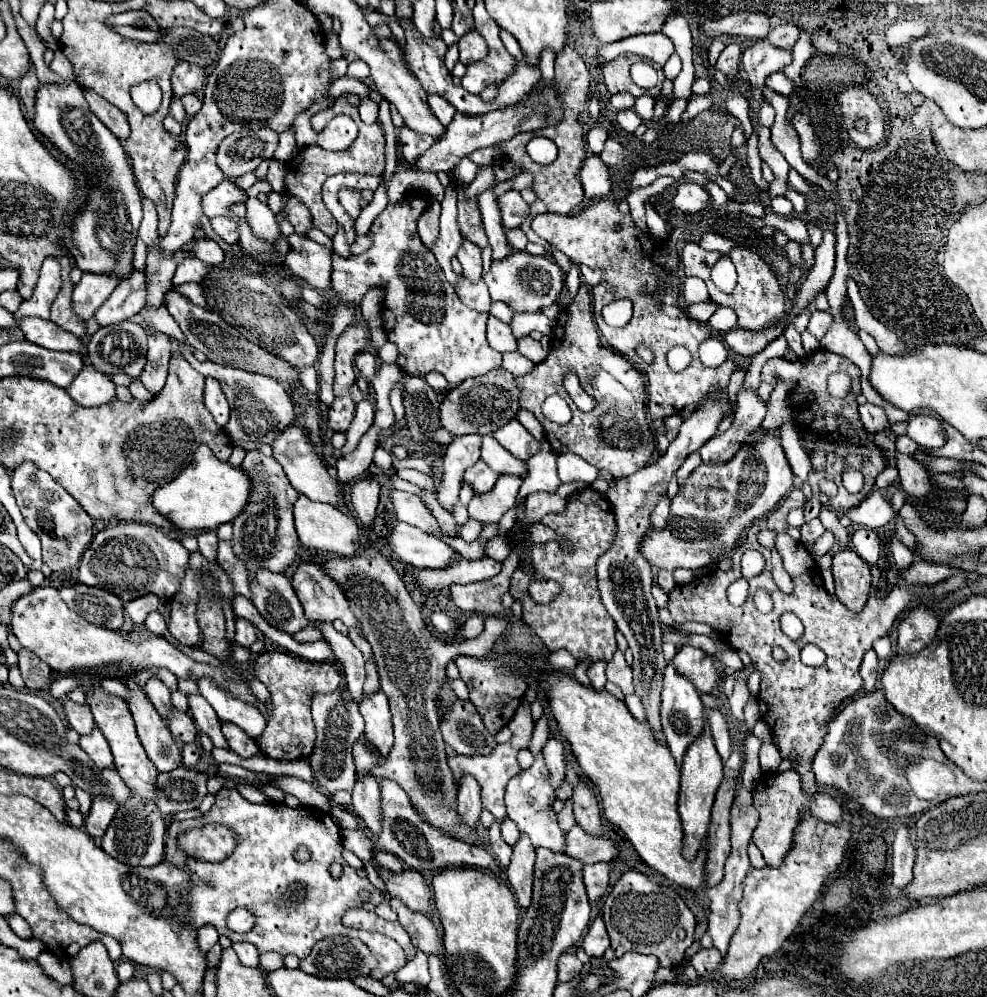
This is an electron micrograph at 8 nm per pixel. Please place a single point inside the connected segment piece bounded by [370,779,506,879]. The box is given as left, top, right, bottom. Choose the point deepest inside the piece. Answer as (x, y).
(420, 846)

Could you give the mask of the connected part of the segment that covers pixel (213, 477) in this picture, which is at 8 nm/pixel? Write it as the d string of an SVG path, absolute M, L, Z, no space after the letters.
M198 445L192 463L170 483L158 487L152 495L152 505L160 515L164 515L174 529L184 531L204 531L216 529L222 523L230 523L246 505L250 493L250 481L228 463L222 463L214 457L208 445Z

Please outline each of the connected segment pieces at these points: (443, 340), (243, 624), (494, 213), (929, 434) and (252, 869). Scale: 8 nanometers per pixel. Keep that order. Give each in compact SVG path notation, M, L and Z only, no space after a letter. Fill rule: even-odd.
M416 193L398 205L388 203L370 227L374 243L368 251L348 259L332 255L332 289L342 301L360 305L360 299L372 285L384 287L384 327L388 339L398 345L400 369L408 375L438 371L456 387L468 377L480 377L498 367L502 355L486 341L488 313L474 311L460 301L434 255L418 237L416 221L426 211L428 201L428 195Z
M236 619L236 639L234 641L238 645L250 647L256 641L256 633L258 633L258 629L252 623L248 623L244 619Z
M492 187L478 195L478 207L482 215L482 223L488 235L488 243L492 247L492 257L494 259L504 259L512 247L506 243L506 231L500 221L500 211L498 211L498 201L496 195L492 193Z
M912 415L906 423L906 435L928 449L942 447L947 439L942 423L930 415Z
M220 789L212 809L188 821L172 821L166 831L166 855L164 861L176 867L186 867L190 873L190 885L186 901L180 905L182 917L186 925L198 929L202 925L214 925L220 935L226 935L236 941L248 941L256 945L260 953L276 951L280 955L294 953L300 959L310 955L316 941L332 937L332 935L352 935L362 939L372 955L380 961L378 969L372 971L372 977L382 979L386 973L396 973L400 967L406 965L404 949L390 937L376 933L376 931L362 931L354 927L346 927L342 917L350 909L376 909L384 895L368 881L358 877L356 869L352 869L342 859L342 843L340 843L340 827L334 819L314 807L296 807L290 809L286 805L272 805L272 803L250 803L246 801L236 789ZM208 823L224 823L232 829L238 837L238 847L234 853L222 863L206 863L196 861L184 855L176 847L178 833L188 829L201 828ZM306 847L310 851L308 861L296 861L296 851ZM340 863L344 873L342 877L334 879L330 875L330 865ZM368 889L372 891L372 901L362 903L358 899L358 891ZM244 907L256 917L256 925L252 931L238 935L226 927L226 915L236 909Z

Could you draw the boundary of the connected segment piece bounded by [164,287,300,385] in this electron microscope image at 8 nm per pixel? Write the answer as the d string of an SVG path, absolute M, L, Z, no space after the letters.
M170 287L166 291L166 309L170 311L170 315L174 317L174 321L180 325L182 333L186 335L188 339L188 345L196 351L202 351L212 363L220 363L220 365L228 365L228 367L238 367L238 369L244 369L244 371L252 371L252 373L262 373L262 375L268 375L268 377L274 377L274 379L280 379L282 383L286 385L292 385L292 383L300 383L298 379L298 369L296 367L290 367L288 363L284 363L282 359L278 359L276 355L268 353L266 349L250 343L246 337L242 337L232 325L228 325L220 315L200 307L200 305L194 305L192 301L188 301L184 295L180 295L176 291L176 287Z

